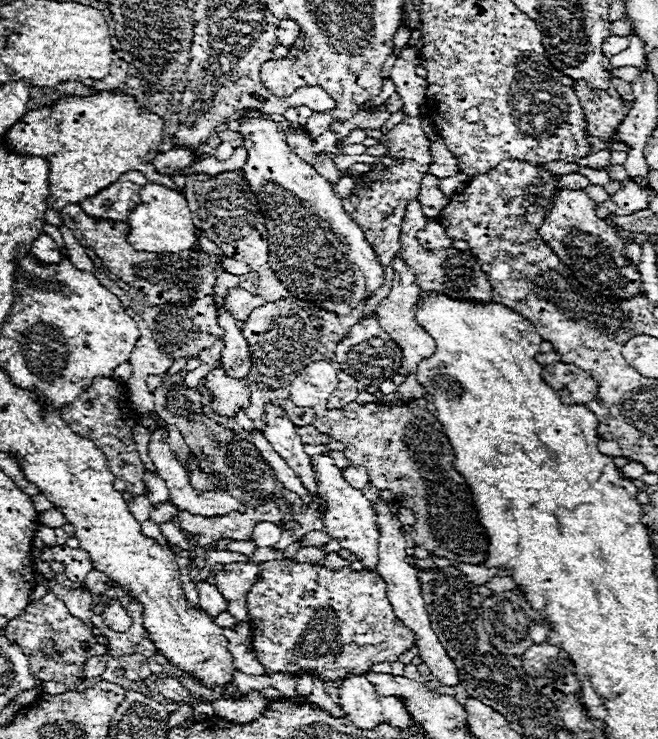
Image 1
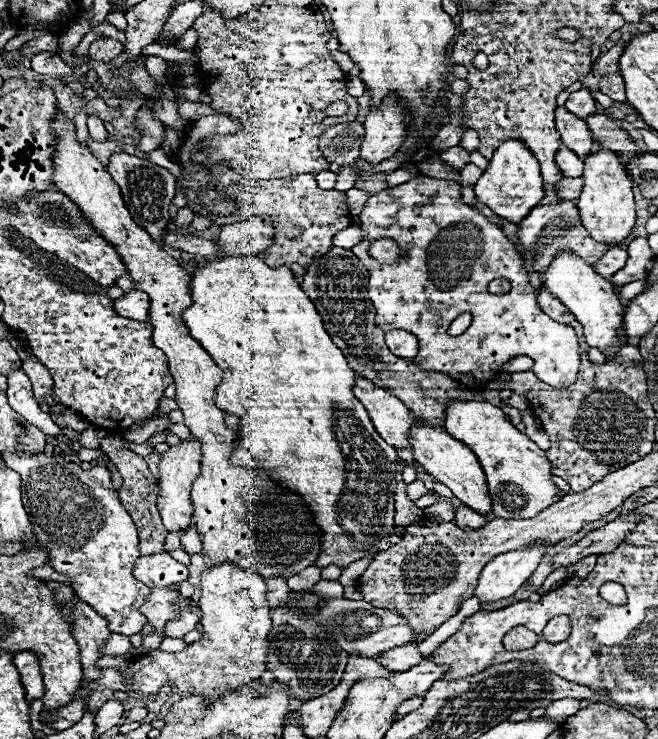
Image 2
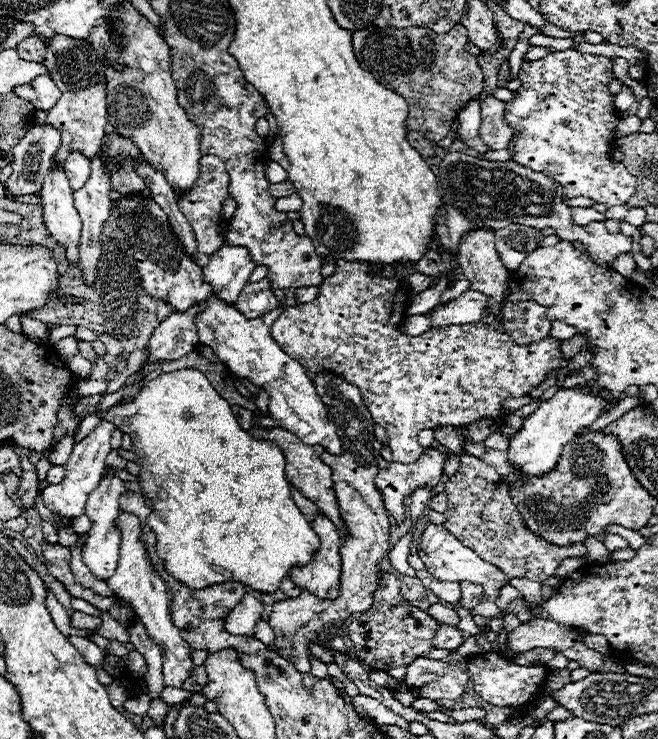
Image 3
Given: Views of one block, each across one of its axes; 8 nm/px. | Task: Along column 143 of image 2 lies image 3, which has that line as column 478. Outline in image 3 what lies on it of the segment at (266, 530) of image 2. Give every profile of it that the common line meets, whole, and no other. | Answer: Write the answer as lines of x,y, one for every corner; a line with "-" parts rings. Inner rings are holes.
472,230
468,234
462,236
460,240
460,250
458,250
458,264
460,264
460,270
462,274
470,280
470,288
472,290
480,290
482,294
488,294
490,296
490,308
488,312
500,316
500,308
502,308
502,302
504,302
504,296
506,296
506,288
508,288
508,278
510,278
510,272
504,268
500,256
498,256
498,250
496,250
496,242
494,242
494,232
492,230

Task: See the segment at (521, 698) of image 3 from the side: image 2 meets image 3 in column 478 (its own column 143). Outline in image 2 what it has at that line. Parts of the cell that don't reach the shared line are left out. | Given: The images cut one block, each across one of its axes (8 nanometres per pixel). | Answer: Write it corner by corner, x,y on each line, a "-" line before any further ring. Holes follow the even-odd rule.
220,564
216,568
208,568
202,574
202,590
198,600
200,612
202,612
202,628
204,638
198,644
192,644
184,648
182,652
170,654
170,652
148,652
142,654
122,666
122,682
126,688
138,696
152,696
158,694
164,686
176,686
178,692
186,696
208,696
210,702
216,698
222,698
228,692
238,692
246,682
260,678
268,664
268,630
272,624
270,618
270,606
266,602
266,584
264,580
254,572
244,572
236,564

